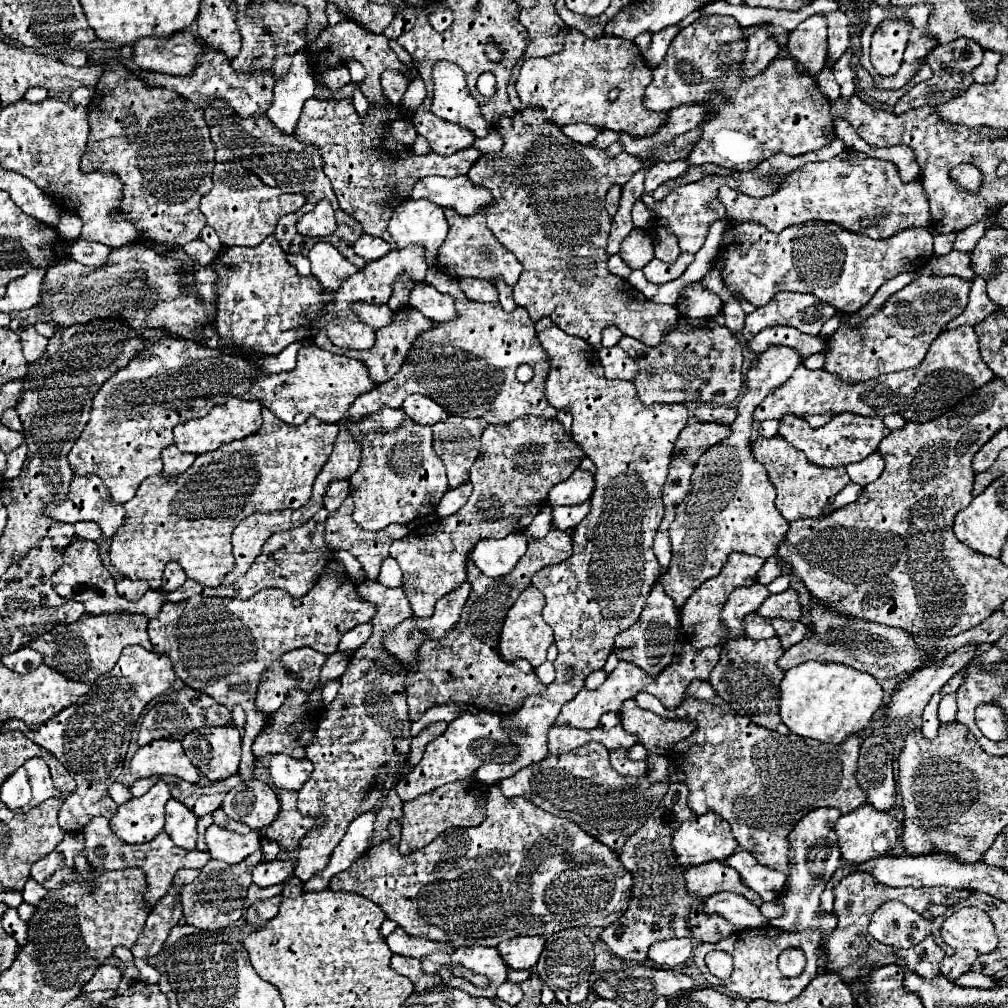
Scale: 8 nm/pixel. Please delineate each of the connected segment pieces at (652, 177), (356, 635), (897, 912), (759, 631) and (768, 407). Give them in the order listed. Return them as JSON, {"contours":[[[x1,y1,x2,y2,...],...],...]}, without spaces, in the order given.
{"contours":[[[672,161,672,163,656,163,656,165,652,165,648,169,648,175,646,175,646,191,652,193,664,181,680,177,686,169,688,169,688,163,684,163,684,161]],[[364,623,364,625,360,625,360,627,354,627,352,631,348,631,348,633,340,639,338,651,344,651,344,655,352,655,370,635,372,635,372,625,370,625,370,623]],[[900,901,884,903,874,915,870,923,870,933,876,941,903,949,916,946,926,935,934,935,936,943,945,955,952,955,952,947,948,947,940,936,940,927,946,915,934,917,932,921,924,919,916,911,912,911]],[[758,613,748,615,744,619,744,623,746,623,746,635,752,637,752,639,756,639,756,641,758,639,770,639,770,637,776,635,774,633,774,627,770,625,770,621,764,619,764,617,760,617]],[[962,325,956,329,946,329,938,335,938,339,930,345,924,361,908,371,898,371,898,373,886,373,880,375,876,379,864,381,864,383,844,383,838,375,832,375,828,371,810,371,804,365,796,367,796,371,792,373,792,377,788,379,788,383,780,385,780,389,776,389,772,395,768,395,754,411,754,421,764,421,764,419,782,419,786,413,790,415,812,415,812,413,858,413,858,415,866,415,866,417,886,417,892,413,900,413,906,421,914,421,914,423,926,423,926,421,934,421,940,415,944,415,950,407,954,407,958,401,962,401,966,395,974,393,978,387,986,385,988,381,992,381,994,375,988,369,988,365,982,361,980,351,978,351,978,337,974,333,974,329,970,325]]]}

